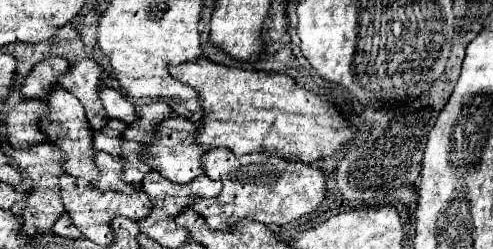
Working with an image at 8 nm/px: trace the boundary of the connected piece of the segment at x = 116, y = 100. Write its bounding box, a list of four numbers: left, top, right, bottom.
[100,89,138,125]

